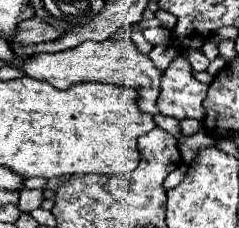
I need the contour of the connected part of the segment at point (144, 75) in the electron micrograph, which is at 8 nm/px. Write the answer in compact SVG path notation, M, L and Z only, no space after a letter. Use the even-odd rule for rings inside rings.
M130 38L112 42L82 42L80 46L66 50L66 52L56 52L56 54L38 54L32 56L30 62L22 64L22 70L36 78L36 80L46 80L56 88L70 88L72 84L78 82L106 82L106 84L124 84L130 88L138 90L140 96L140 110L148 114L158 114L156 108L156 98L160 94L160 78L162 70L154 66L150 56L144 56L138 52L134 42Z

